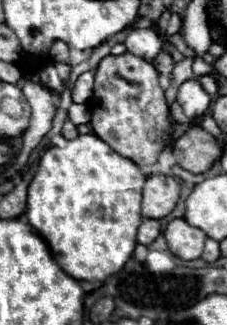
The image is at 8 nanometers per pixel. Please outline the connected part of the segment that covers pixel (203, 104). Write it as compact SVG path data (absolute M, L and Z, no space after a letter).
M190 79L178 89L178 103L190 121L198 121L210 107L210 95L202 89L196 79Z

